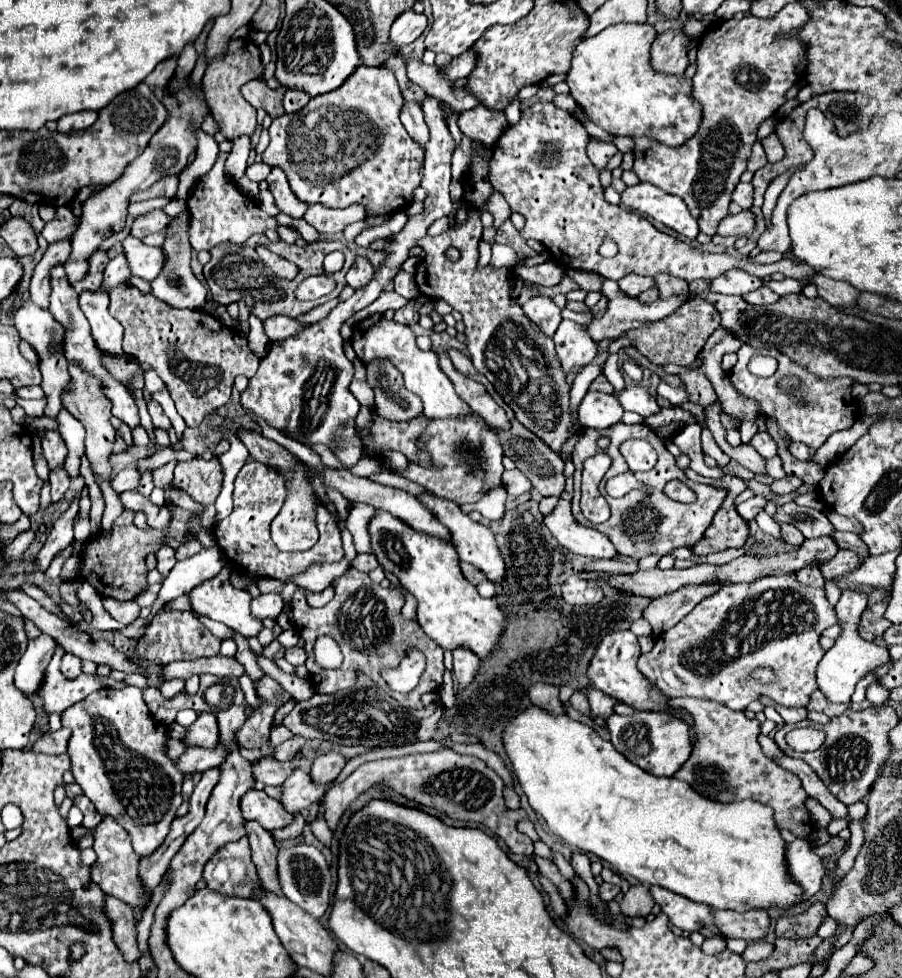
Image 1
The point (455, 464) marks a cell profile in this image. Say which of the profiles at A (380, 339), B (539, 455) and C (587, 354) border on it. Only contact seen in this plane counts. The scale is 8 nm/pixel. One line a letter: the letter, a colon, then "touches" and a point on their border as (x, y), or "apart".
A: touches (450, 417)
B: touches (500, 442)
C: apart

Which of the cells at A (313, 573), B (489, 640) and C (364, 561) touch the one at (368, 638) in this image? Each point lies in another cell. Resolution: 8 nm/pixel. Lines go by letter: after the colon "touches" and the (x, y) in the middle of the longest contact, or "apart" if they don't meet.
A: touches (335, 578)
B: touches (428, 635)
C: touches (359, 570)

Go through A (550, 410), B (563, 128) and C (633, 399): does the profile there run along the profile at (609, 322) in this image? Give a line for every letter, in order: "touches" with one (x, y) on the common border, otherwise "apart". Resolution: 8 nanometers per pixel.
A: apart
B: touches (610, 279)
C: apart

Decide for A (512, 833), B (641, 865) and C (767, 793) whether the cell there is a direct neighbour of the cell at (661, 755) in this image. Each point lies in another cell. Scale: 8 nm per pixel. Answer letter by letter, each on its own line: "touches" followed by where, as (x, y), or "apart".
A: apart
B: touches (635, 763)
C: touches (686, 761)

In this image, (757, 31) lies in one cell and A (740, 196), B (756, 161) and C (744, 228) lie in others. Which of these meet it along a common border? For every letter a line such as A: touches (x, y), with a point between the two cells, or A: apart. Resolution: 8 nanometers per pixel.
A: touches (733, 190)
B: touches (749, 154)
C: touches (719, 223)

